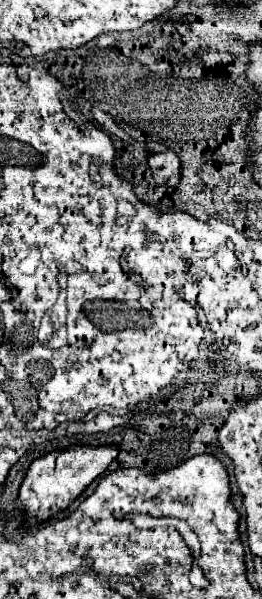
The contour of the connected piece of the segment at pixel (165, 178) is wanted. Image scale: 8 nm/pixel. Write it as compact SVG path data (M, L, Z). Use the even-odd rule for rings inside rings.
M152 154L148 164L150 164L150 170L152 170L152 178L158 186L174 188L178 184L180 162L178 162L176 154Z

